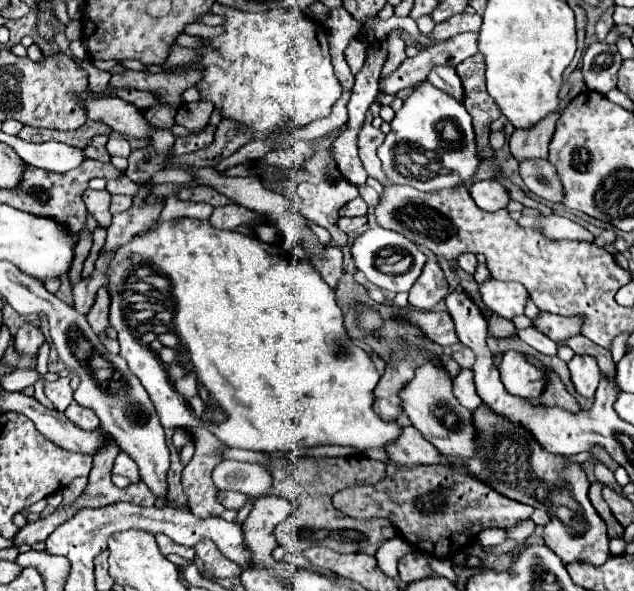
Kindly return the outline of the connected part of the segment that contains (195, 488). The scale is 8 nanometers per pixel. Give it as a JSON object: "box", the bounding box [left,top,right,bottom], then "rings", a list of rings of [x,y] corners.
{"box":[183,428,225,516],"rings":[[[187,428],[195,442],[197,450],[187,468],[183,470],[183,486],[189,496],[189,508],[197,516],[219,516],[225,508],[215,500],[217,488],[211,480],[211,470],[221,462],[219,450],[223,444],[215,440],[215,434],[205,428]]]}

